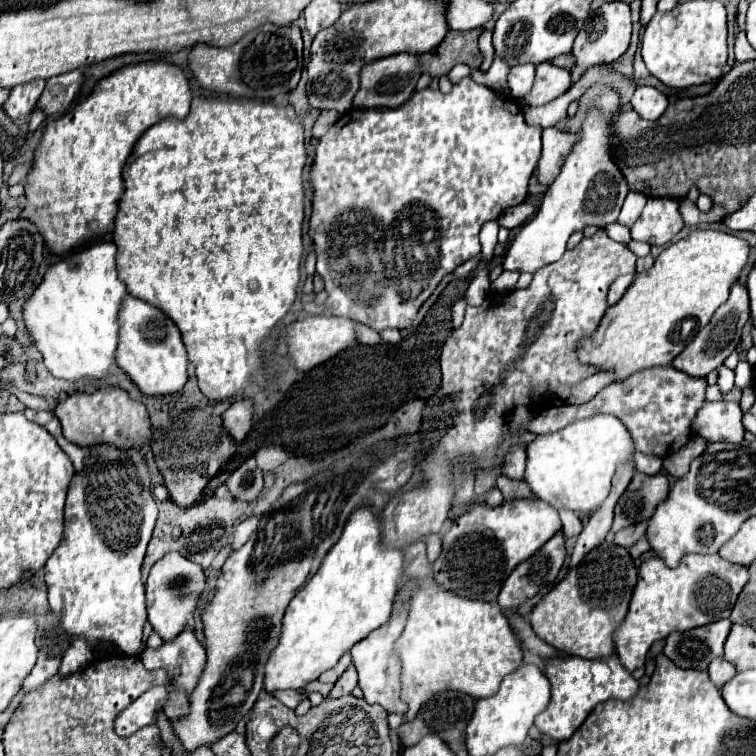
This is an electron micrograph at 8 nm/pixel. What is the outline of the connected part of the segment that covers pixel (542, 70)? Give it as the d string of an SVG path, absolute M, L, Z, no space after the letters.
M540 63L536 67L536 81L532 91L522 97L530 105L546 105L556 97L564 95L572 87L572 75L564 67L556 67L552 63Z

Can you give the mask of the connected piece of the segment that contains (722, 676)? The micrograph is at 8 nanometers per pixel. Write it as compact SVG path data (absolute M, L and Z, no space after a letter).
M718 657L718 659L714 659L714 661L710 663L708 673L710 673L712 683L720 689L724 683L728 683L728 681L736 675L736 669L734 669L724 657Z

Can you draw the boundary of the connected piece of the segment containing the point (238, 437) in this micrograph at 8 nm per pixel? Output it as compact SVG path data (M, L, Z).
M236 401L222 413L222 429L234 439L234 443L242 443L250 427L252 427L250 401Z

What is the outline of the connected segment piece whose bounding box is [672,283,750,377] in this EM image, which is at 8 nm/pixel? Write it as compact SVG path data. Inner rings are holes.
M740 283L734 285L730 291L728 301L716 311L716 315L710 319L710 323L698 331L694 341L672 361L672 367L694 375L694 377L706 377L710 371L714 371L718 365L724 363L724 359L740 345L740 333L746 321L750 319L750 307L748 307L748 291Z

